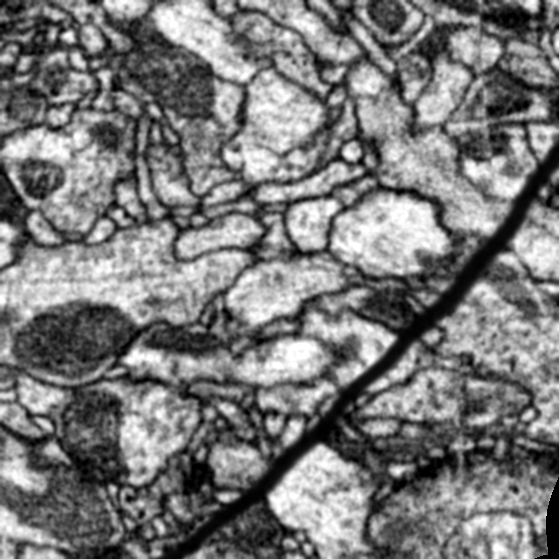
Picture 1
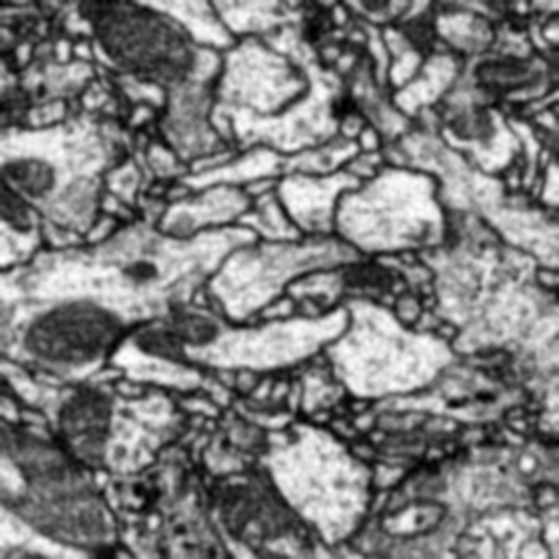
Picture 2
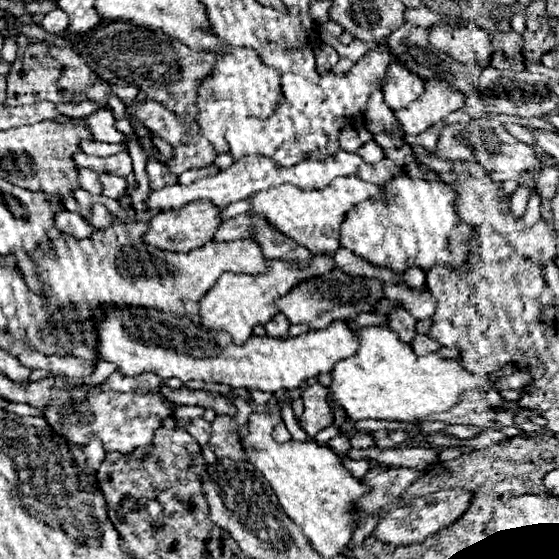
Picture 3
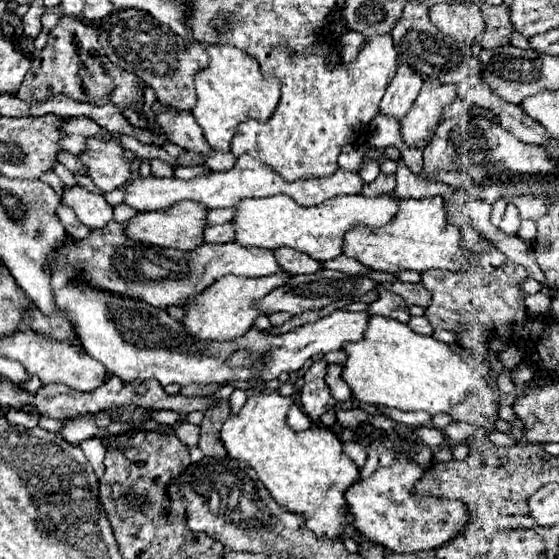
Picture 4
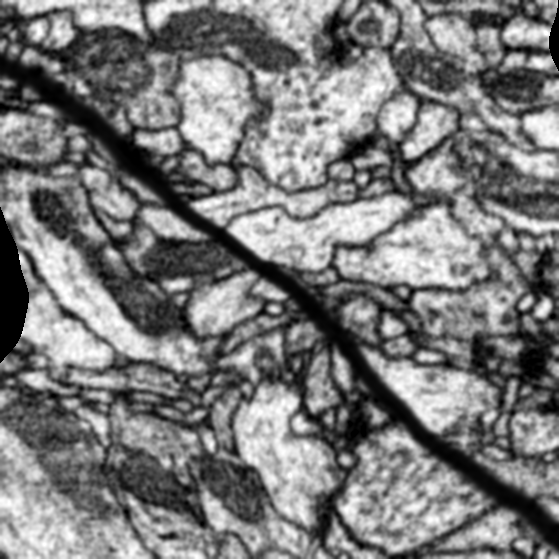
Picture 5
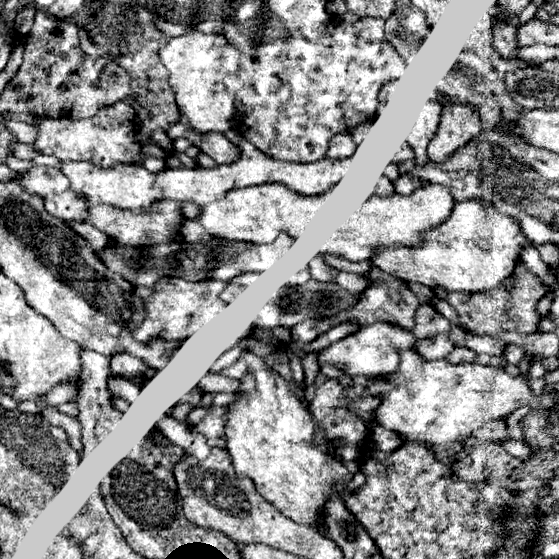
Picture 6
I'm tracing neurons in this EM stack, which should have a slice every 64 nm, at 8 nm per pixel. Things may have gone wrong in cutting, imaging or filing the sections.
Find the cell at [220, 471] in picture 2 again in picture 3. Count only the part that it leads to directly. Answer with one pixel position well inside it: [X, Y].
[224, 444]

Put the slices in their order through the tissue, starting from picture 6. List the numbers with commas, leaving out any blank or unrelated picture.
6, 5, 4, 3, 2, 1

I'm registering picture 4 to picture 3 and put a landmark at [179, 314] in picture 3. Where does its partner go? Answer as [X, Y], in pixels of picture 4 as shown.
[179, 315]

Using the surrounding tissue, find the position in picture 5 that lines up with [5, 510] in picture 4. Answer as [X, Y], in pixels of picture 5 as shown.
[5, 470]

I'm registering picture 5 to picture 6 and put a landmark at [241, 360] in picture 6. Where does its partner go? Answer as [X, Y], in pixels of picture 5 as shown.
[238, 341]

